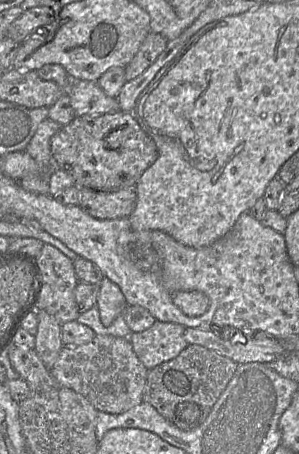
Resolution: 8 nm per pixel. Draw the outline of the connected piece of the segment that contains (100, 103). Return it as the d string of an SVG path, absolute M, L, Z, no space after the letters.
M72 80L66 94L76 116L98 115L119 110L116 97L106 95L97 81Z

